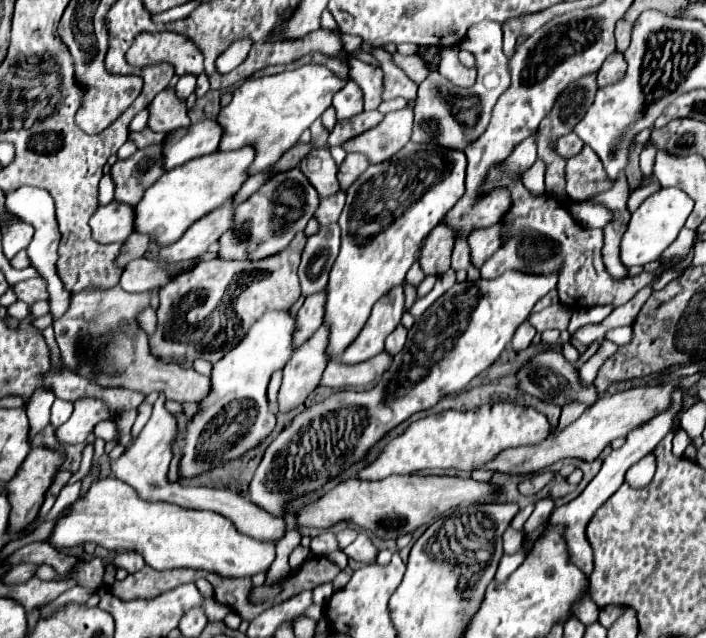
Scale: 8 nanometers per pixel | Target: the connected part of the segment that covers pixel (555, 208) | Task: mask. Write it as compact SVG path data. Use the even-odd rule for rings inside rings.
M497 163L489 167L485 181L481 185L481 195L489 195L493 189L507 189L511 195L511 207L501 219L501 239L503 245L497 249L481 267L481 277L495 277L503 271L527 271L527 273L547 273L558 271L557 289L560 302L565 307L585 309L595 305L623 305L635 297L637 291L651 285L655 277L659 277L665 269L679 263L679 257L671 261L661 261L661 265L653 273L641 273L637 277L625 277L621 281L613 281L607 273L601 249L603 249L603 231L587 225L575 223L569 211L563 205L549 199L545 193L535 195L519 179L511 179Z

